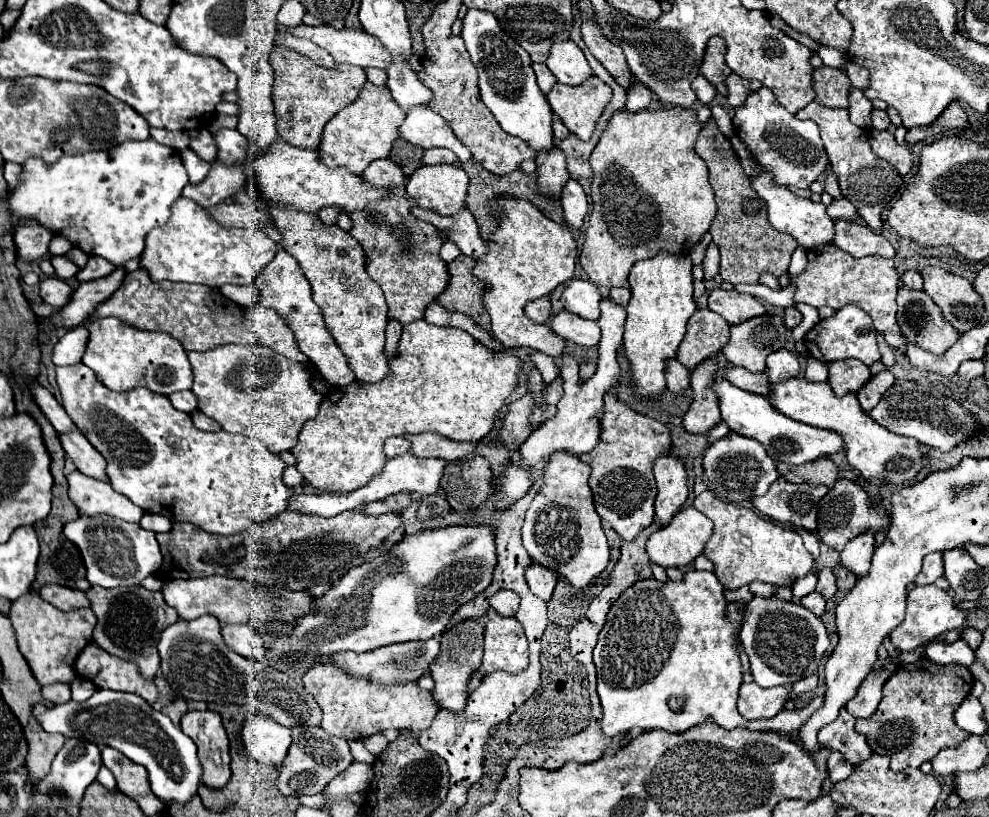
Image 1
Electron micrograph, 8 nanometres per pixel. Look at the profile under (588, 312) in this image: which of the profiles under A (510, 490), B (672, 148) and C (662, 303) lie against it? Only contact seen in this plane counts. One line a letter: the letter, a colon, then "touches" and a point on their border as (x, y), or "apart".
A: touches (599, 309)
B: touches (592, 282)
C: apart

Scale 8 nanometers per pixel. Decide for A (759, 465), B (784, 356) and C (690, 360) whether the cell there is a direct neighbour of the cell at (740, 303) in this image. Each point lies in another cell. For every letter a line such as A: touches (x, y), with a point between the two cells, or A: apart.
A: apart
B: apart
C: touches (720, 315)

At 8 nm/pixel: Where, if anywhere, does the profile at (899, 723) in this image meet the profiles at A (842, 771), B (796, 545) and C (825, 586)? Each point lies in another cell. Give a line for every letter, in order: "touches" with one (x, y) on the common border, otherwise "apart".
A: apart
B: apart
C: apart

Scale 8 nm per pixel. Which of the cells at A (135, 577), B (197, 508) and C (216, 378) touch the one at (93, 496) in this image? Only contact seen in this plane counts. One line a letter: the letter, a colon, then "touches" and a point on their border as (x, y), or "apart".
A: touches (111, 516)
B: touches (125, 496)
C: apart

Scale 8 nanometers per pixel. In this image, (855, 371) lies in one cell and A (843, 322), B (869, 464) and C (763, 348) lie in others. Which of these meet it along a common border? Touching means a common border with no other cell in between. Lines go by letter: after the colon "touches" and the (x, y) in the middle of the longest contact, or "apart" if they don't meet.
A: touches (849, 358)
B: touches (836, 393)
C: apart

